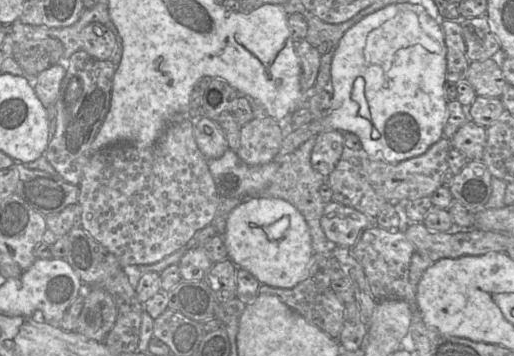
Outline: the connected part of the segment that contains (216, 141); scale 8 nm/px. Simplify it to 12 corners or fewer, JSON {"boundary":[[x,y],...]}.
{"boundary":[[210,118],[194,121],[201,153],[219,158],[229,149],[222,129]]}

